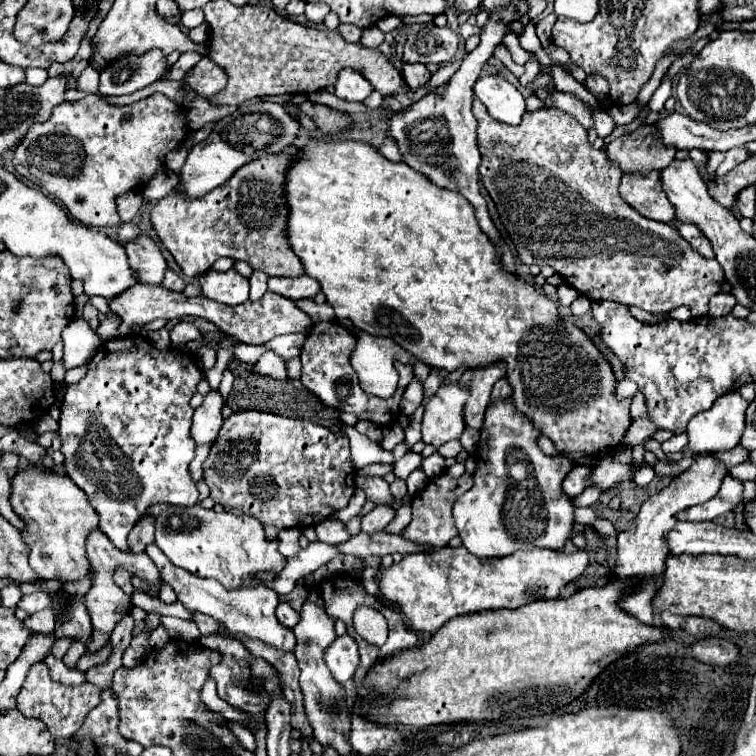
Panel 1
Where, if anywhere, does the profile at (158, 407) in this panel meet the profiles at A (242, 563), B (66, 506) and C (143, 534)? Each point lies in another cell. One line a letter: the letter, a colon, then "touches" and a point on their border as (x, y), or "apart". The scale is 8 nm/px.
A: touches (183, 504)
B: touches (86, 498)
C: touches (128, 536)

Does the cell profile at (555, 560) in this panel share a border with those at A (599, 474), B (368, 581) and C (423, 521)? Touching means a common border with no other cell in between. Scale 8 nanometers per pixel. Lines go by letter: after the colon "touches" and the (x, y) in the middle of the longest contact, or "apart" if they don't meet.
A: apart
B: touches (375, 582)
C: touches (438, 548)

